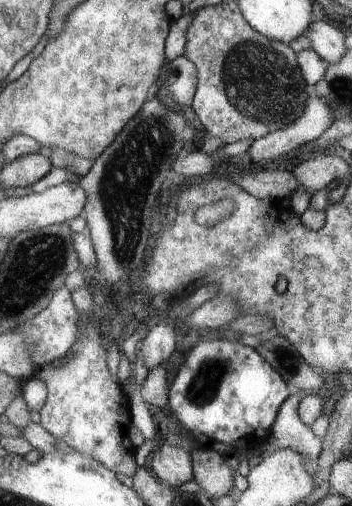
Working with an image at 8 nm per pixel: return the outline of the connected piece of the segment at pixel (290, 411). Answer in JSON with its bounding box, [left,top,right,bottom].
[268,390,323,461]

